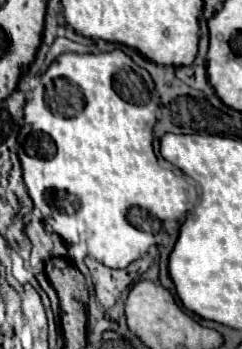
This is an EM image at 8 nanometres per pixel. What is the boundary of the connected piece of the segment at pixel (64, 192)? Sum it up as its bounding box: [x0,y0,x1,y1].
[19,49,197,269]

